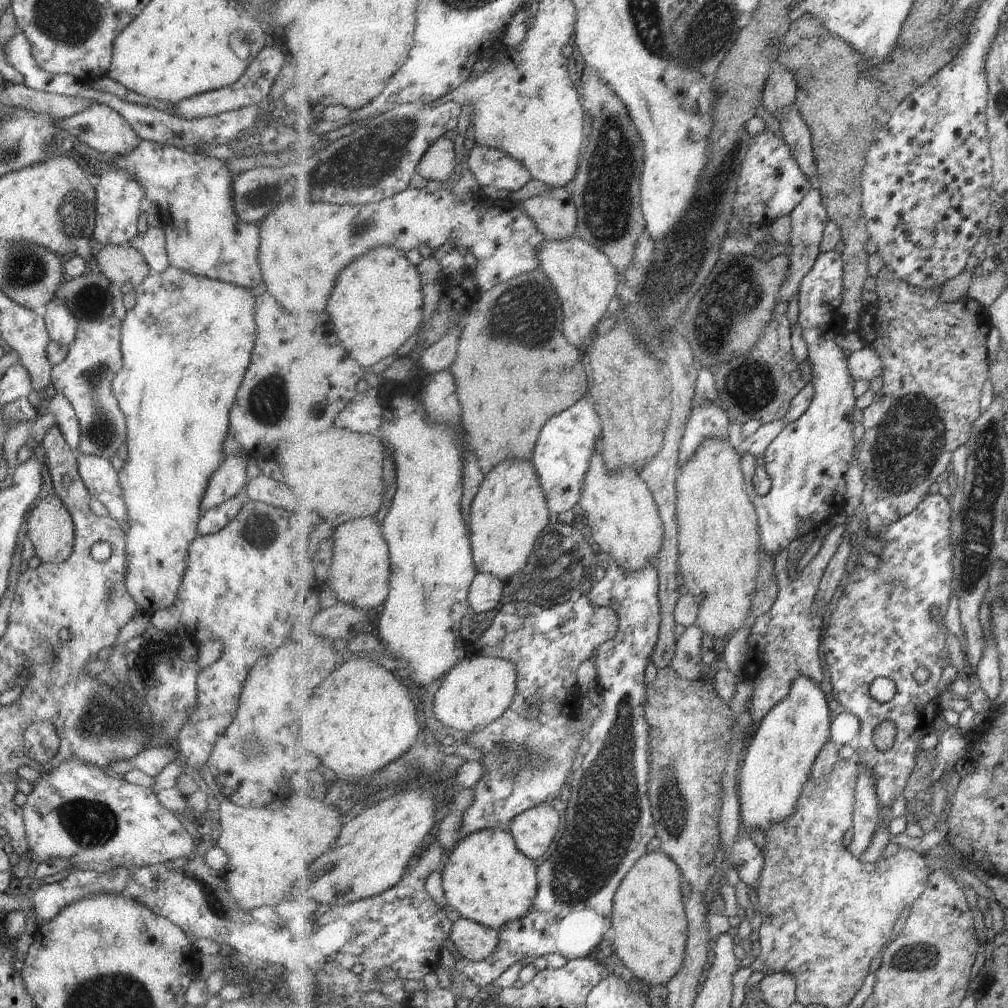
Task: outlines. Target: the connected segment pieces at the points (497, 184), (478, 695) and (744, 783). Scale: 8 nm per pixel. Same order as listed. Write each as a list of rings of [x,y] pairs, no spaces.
[[[477,142],[469,150],[467,166],[481,186],[497,190],[517,192],[532,179],[529,169],[521,161],[501,149],[487,148]]]
[[[481,654],[466,657],[448,672],[441,686],[433,692],[433,720],[435,724],[468,734],[482,732],[512,706],[517,696],[518,682],[519,672],[513,661]]]
[[[800,676],[795,680],[787,699],[779,703],[760,724],[739,770],[741,814],[744,827],[763,832],[772,823],[788,819],[798,807],[804,786],[812,779],[812,770],[820,758],[821,751],[832,742],[831,710],[823,690],[809,677]]]

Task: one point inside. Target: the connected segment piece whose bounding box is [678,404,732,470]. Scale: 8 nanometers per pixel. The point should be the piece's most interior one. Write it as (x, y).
(708, 421)

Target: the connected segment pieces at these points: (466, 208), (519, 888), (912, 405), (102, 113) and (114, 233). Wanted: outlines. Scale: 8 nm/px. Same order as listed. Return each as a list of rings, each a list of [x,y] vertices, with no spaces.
[[[444,187],[440,191],[434,191],[432,193],[427,192],[423,189],[407,189],[399,194],[396,194],[393,198],[385,199],[376,203],[371,203],[369,205],[355,205],[355,204],[343,204],[334,205],[331,203],[324,203],[321,201],[301,200],[301,199],[285,199],[281,201],[275,208],[272,208],[260,221],[258,221],[259,228],[259,248],[258,248],[258,263],[261,266],[261,274],[263,274],[263,284],[267,288],[267,292],[279,302],[281,306],[287,312],[295,313],[314,313],[323,312],[326,310],[327,303],[329,302],[329,297],[332,295],[333,288],[335,288],[335,278],[337,274],[347,268],[353,260],[358,259],[361,255],[369,252],[371,249],[389,245],[392,247],[397,247],[402,251],[407,252],[411,248],[421,248],[421,246],[429,246],[433,252],[437,248],[441,248],[443,244],[447,242],[453,242],[454,248],[462,250],[463,252],[470,252],[476,259],[477,272],[475,277],[475,282],[480,290],[487,292],[498,284],[509,282],[511,279],[518,277],[519,275],[537,270],[541,266],[540,261],[540,250],[545,246],[545,243],[549,239],[537,228],[536,221],[532,220],[519,204],[515,204],[510,200],[495,200],[480,193],[475,197],[471,197],[468,201],[462,199],[457,193],[454,193],[450,187]]]
[[[485,829],[459,841],[441,877],[450,909],[498,931],[532,910],[540,884],[538,865],[520,851],[510,831],[501,829]]]
[[[884,264],[876,276],[876,290],[878,298],[874,303],[864,305],[862,319],[859,323],[857,335],[863,340],[865,347],[876,351],[883,361],[883,390],[877,393],[876,399],[868,409],[864,410],[864,434],[861,444],[857,449],[857,460],[863,470],[863,491],[861,496],[861,506],[867,520],[867,533],[870,538],[879,538],[887,527],[893,523],[904,519],[908,514],[915,512],[921,501],[928,495],[929,488],[944,478],[952,466],[953,453],[961,445],[965,445],[972,435],[974,425],[983,413],[981,406],[983,387],[990,379],[990,352],[988,349],[988,338],[991,328],[994,327],[988,307],[983,306],[978,300],[969,296],[959,297],[954,301],[941,300],[941,287],[919,288],[909,284],[908,280],[900,279],[891,265]]]
[[[93,103],[80,113],[65,116],[65,118],[51,119],[51,124],[53,124],[54,128],[59,128],[62,134],[73,136],[78,141],[78,144],[86,144],[96,153],[106,153],[111,156],[126,155],[141,140],[121,115],[101,103]]]
[[[108,167],[105,172],[98,174],[98,182],[94,187],[94,227],[91,239],[99,244],[120,245],[128,242],[138,231],[135,224],[145,203],[144,190],[121,169]]]

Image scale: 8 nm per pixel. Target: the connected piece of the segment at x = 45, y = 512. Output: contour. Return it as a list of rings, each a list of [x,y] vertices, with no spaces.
[[[45,496],[26,520],[25,539],[32,544],[41,563],[60,563],[72,551],[72,518],[61,499]]]

